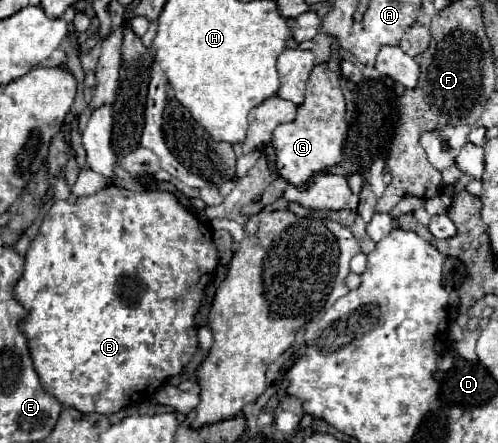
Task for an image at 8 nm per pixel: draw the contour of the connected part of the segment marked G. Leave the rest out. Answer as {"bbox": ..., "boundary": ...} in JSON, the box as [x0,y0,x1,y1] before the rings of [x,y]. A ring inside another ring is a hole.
{"bbox":[271,64,347,186],"boundary":[[[317,64],[307,80],[307,92],[303,104],[297,108],[293,122],[279,124],[273,132],[271,146],[275,148],[275,166],[279,176],[283,176],[293,186],[303,186],[311,176],[341,162],[343,140],[347,134],[345,122],[345,98],[341,92],[341,78],[329,70],[329,64]]]}

